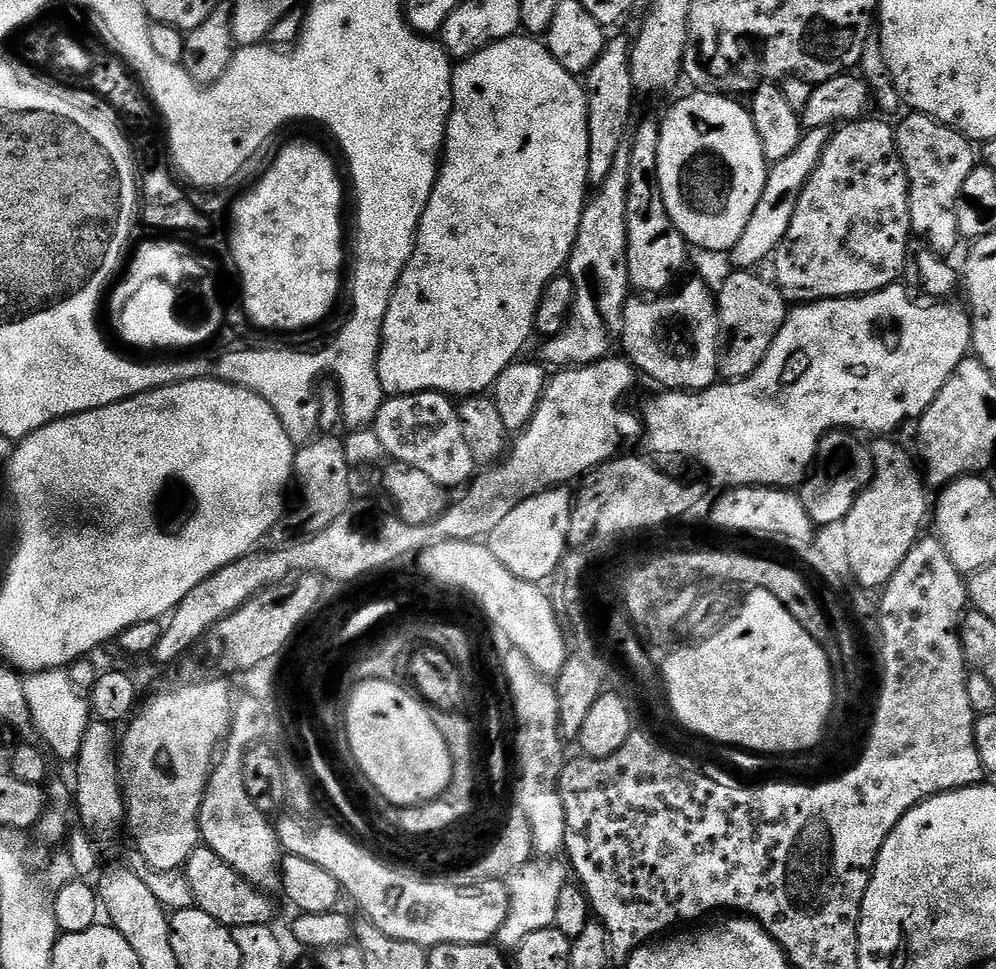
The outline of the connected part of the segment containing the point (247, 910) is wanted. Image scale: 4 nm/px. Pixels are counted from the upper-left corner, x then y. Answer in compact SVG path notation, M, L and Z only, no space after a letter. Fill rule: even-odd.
M198 846L190 854L182 871L192 891L195 907L210 914L210 918L222 922L222 926L234 929L273 923L272 904L268 901L271 900L269 893L262 892L250 882L246 882L233 868L226 866L226 862L222 862L222 858L214 854L214 850Z

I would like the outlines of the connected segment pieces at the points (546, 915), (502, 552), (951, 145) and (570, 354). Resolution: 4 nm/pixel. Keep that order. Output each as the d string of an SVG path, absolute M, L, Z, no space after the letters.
M534 858L512 872L506 880L511 898L511 914L499 930L497 945L504 950L514 950L527 935L553 927L559 895L569 878L567 863L558 858Z
M561 486L534 498L526 498L522 506L514 506L514 510L506 514L505 520L498 522L498 526L488 533L488 548L511 574L537 585L555 574L560 560L570 548L574 496L568 491L567 487Z
M921 112L908 114L901 124L895 125L896 149L902 158L902 166L908 175L908 197L910 198L910 222L913 233L928 247L941 254L949 254L962 244L958 230L958 210L956 199L962 194L962 186L970 175L970 170L978 166L978 152L973 141L954 130L949 124L938 122L933 116L923 116Z
M625 146L618 150L606 182L599 184L594 195L585 203L576 244L566 265L566 275L572 279L574 286L572 311L568 313L568 321L561 332L543 341L543 363L553 364L553 369L582 368L603 360L621 339L624 304L630 299L626 230L629 170L630 150Z

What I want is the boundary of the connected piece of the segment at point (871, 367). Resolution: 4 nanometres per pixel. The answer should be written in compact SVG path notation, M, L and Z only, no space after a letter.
M897 282L884 288L881 292L872 292L869 296L841 296L834 300L818 300L810 304L801 304L789 311L788 319L785 320L780 333L774 338L766 358L750 374L741 380L731 382L717 382L711 388L703 388L700 392L674 392L671 390L661 391L661 396L656 396L642 411L642 440L648 443L652 452L660 456L685 456L693 460L700 468L705 468L718 483L723 486L734 488L746 488L759 486L761 488L782 488L785 490L795 489L803 484L804 477L808 475L812 460L816 456L816 448L820 439L833 430L855 430L860 432L880 432L876 434L892 434L903 420L919 421L924 415L934 398L946 386L950 374L962 362L972 347L972 317L963 307L956 304L948 305L948 302L928 302L915 304L908 297L909 289L903 283Z

